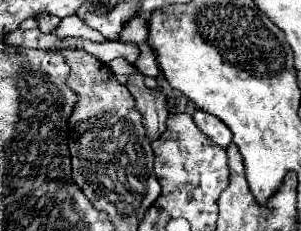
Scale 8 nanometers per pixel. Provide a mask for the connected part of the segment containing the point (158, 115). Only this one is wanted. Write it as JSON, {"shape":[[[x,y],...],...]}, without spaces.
{"shape":[[[135,70],[131,76],[127,76],[127,88],[131,94],[135,94],[137,108],[143,114],[143,126],[147,128],[149,140],[155,140],[165,130],[165,120],[169,116],[167,98],[161,92],[153,92],[143,84],[143,74]]]}

